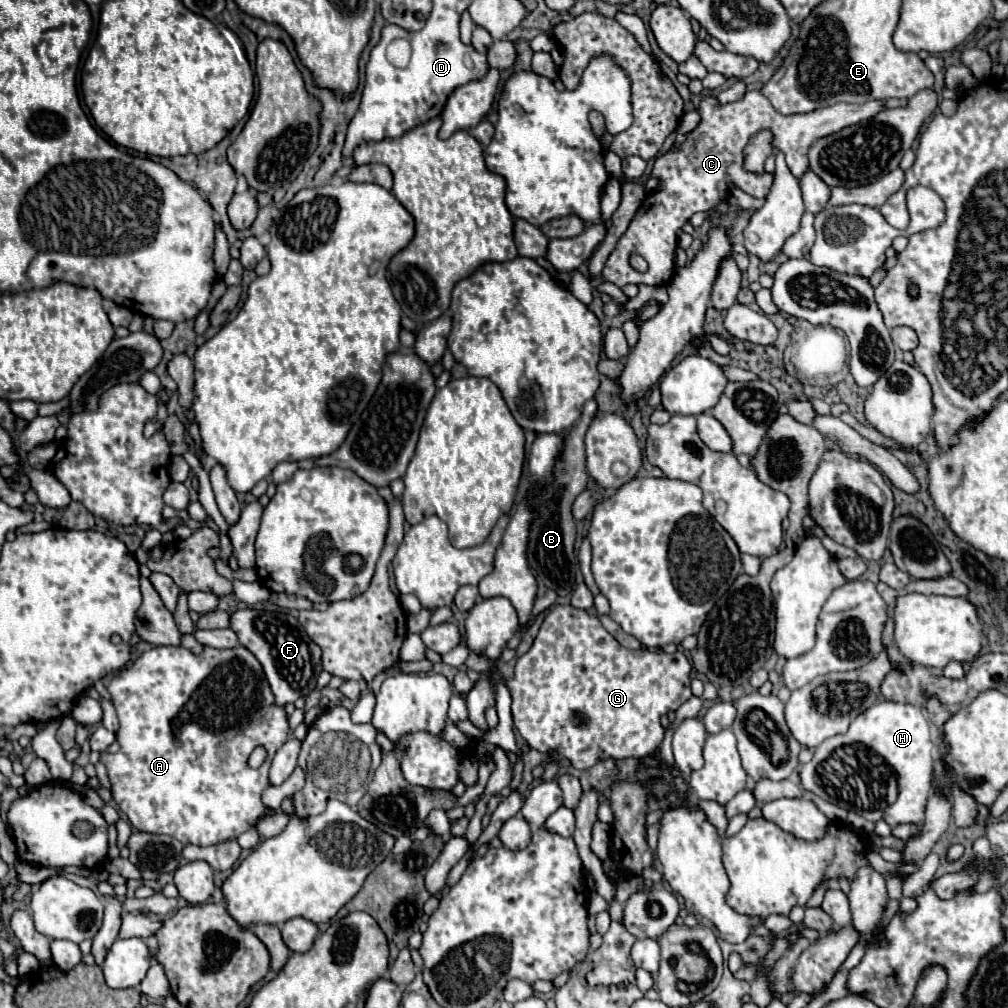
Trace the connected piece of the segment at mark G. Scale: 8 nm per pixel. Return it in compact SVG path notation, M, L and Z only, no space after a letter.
M554 606L546 614L546 618L544 618L544 622L540 626L540 632L538 632L532 648L524 656L518 658L514 676L510 680L506 680L506 688L510 690L510 696L512 696L514 726L518 728L522 738L528 742L528 746L538 750L538 752L544 752L544 754L556 752L560 758L570 760L570 764L574 768L578 768L578 770L586 770L586 768L598 764L600 760L622 760L622 758L644 758L644 756L648 756L650 752L654 752L660 746L660 742L664 738L664 728L660 724L660 718L666 716L668 712L676 712L692 696L692 690L690 690L690 662L684 656L684 652L656 654L656 652L644 650L644 648L628 650L628 648L620 646L618 640L610 632L606 632L602 628L602 624L600 624L596 614L592 614L588 610L574 608L574 606Z

